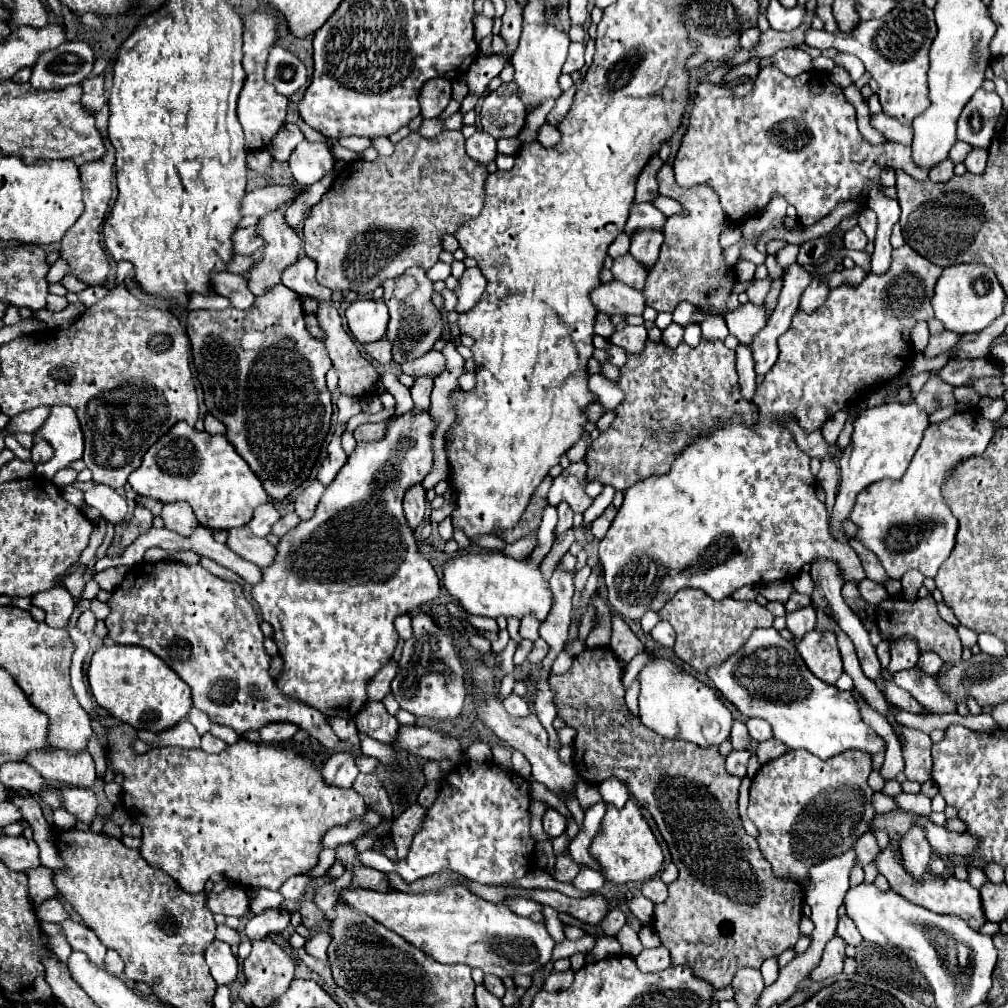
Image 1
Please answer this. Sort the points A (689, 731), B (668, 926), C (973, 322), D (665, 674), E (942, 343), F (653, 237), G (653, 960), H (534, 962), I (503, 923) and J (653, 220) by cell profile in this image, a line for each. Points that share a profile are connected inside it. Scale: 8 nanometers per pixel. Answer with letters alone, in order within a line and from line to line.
A D
B
C
E
F
G
H I
J

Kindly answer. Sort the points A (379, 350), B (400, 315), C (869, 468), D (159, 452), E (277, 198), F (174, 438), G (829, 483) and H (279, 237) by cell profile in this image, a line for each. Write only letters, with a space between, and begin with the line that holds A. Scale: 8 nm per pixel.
A
B
C
D F
E
G
H

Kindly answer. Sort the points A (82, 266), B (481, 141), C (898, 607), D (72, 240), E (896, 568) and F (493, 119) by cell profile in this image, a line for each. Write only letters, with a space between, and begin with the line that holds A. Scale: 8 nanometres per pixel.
A D
B
C
E
F

